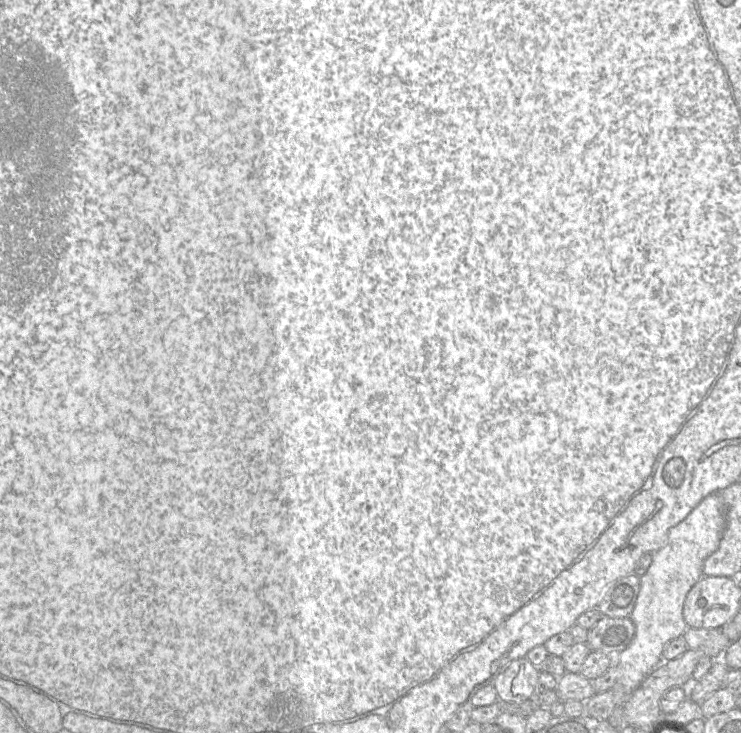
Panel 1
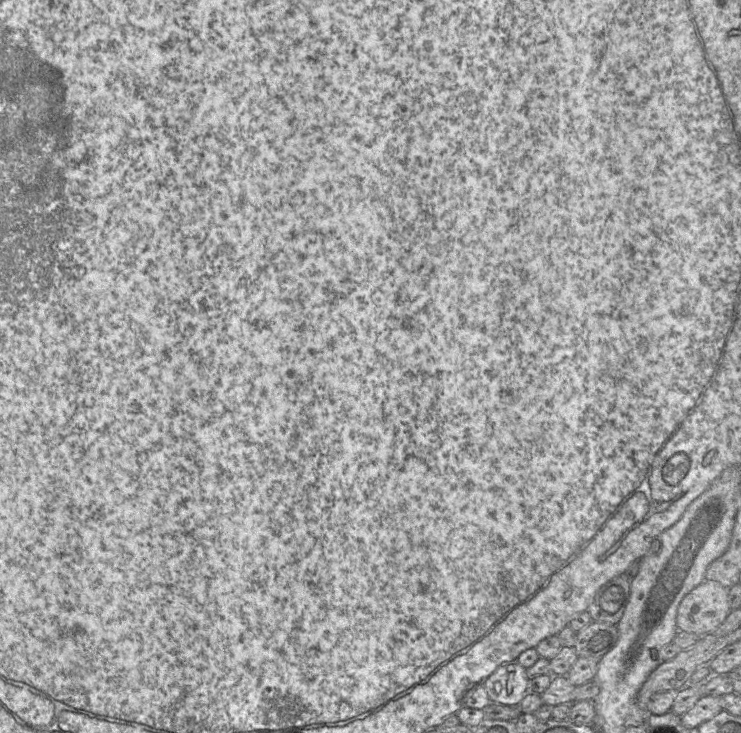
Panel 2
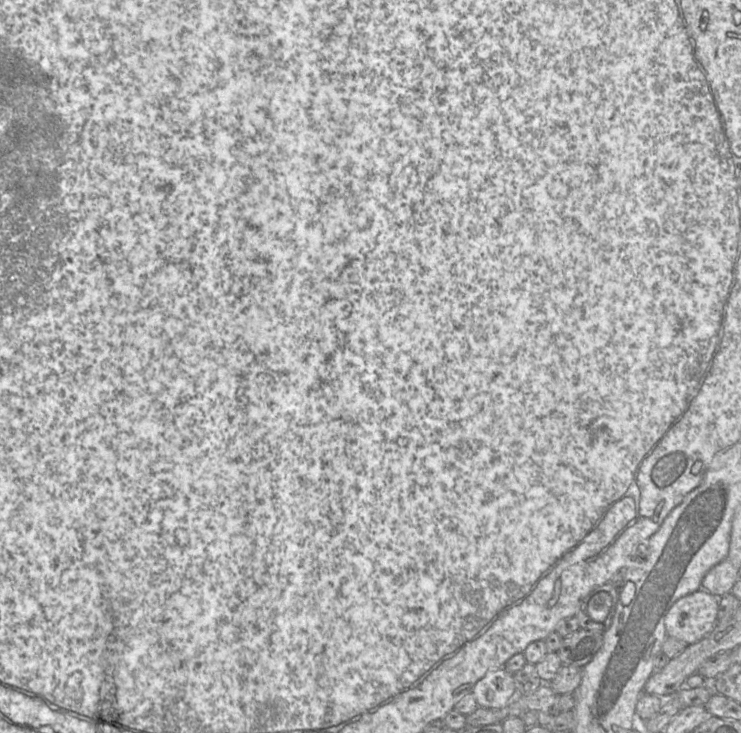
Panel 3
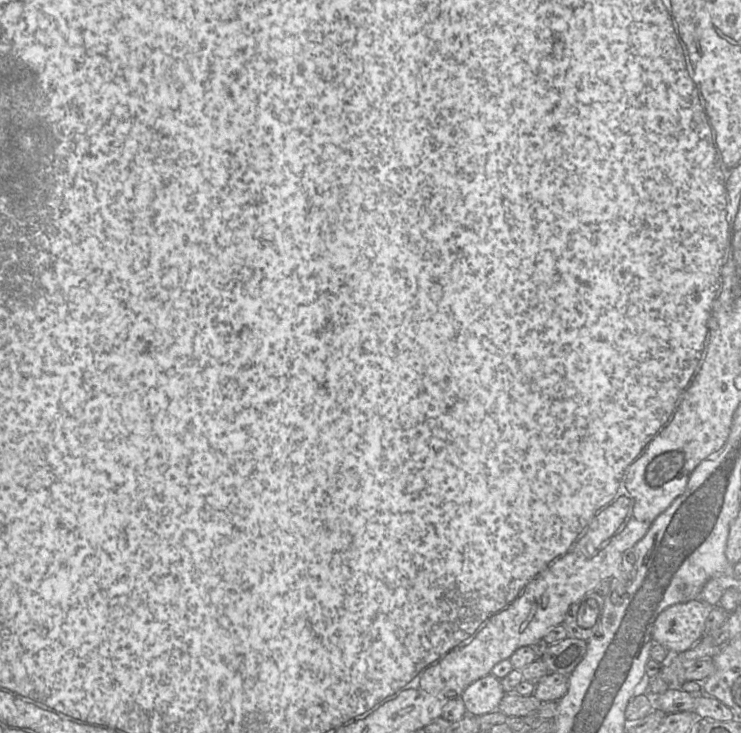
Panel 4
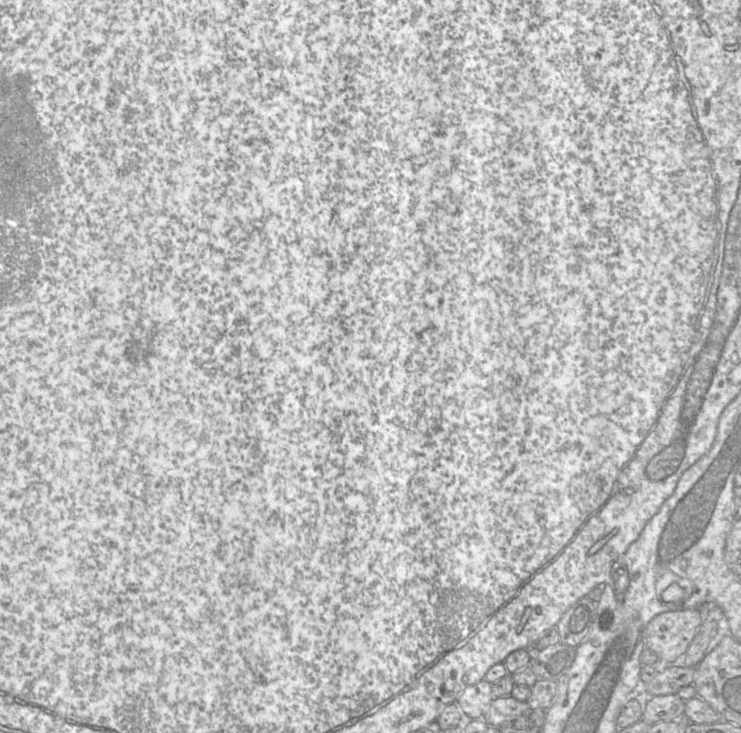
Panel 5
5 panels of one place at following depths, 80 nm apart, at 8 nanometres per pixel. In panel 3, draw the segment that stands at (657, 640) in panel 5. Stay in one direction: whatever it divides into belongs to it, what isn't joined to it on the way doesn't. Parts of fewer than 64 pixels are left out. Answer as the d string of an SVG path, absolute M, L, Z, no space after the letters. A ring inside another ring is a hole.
M699 589L678 599L665 617L666 632L688 645L708 635L717 624L719 598Z

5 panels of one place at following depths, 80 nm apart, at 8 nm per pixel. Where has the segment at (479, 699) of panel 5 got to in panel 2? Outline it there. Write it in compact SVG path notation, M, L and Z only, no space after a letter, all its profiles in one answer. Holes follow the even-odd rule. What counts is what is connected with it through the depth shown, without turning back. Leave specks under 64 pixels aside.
M517 662L497 668L483 683L492 703L518 705L528 694L529 677Z

